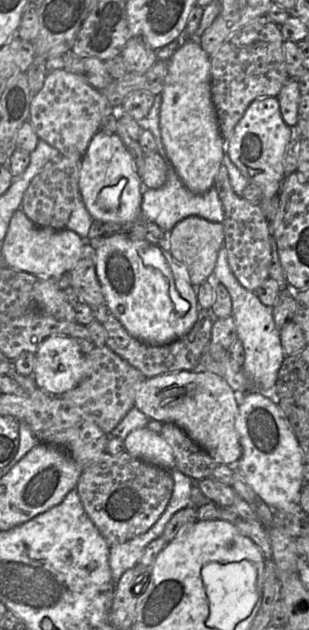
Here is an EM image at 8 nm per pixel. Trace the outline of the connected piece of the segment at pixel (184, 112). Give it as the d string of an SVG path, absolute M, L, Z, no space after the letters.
M199 38L188 39L169 60L162 101L159 107L159 123L138 120L142 129L152 132L157 151L167 168L173 165L185 187L196 194L206 192L214 185L215 177L223 164L226 140L221 136L219 122L211 95L211 59L202 49Z

